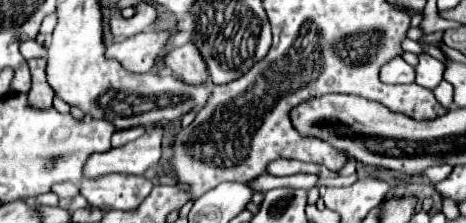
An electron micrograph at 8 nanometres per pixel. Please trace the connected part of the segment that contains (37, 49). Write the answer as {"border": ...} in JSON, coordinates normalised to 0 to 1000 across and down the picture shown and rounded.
{"border":[[[58,179],[54,197],[45,197],[45,242],[62,269],[62,260],[101,260],[101,215],[92,197],[84,197],[79,179]]]}

